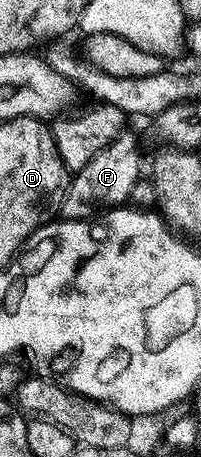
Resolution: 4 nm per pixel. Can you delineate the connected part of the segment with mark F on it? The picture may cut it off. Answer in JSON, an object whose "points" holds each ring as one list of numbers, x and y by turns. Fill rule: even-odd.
{"points":[[124,131,124,139,117,137,108,143,100,155,92,155,92,159,88,159,88,163,84,163,84,167,69,178,62,200,61,216,68,221,89,221,111,207,125,206,129,202,133,185,139,181,138,168,141,165,142,157,138,154,135,134]]}

